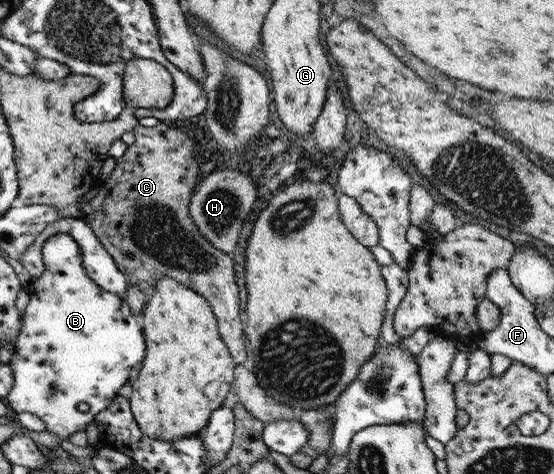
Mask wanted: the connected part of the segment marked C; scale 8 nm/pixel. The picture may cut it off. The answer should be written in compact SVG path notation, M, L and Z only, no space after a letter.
M161 121L152 127L136 125L132 128L134 139L126 146L122 157L115 158L114 169L106 181L100 182L100 189L80 207L78 216L91 227L103 248L115 261L116 267L125 275L128 284L132 284L146 293L160 277L172 278L184 284L189 290L202 294L210 306L210 313L216 319L220 339L229 349L234 364L246 361L246 351L242 344L243 330L240 324L240 305L238 287L234 284L232 265L236 259L216 249L198 231L188 211L191 193L198 184L199 167L192 159L192 141L180 131Z

